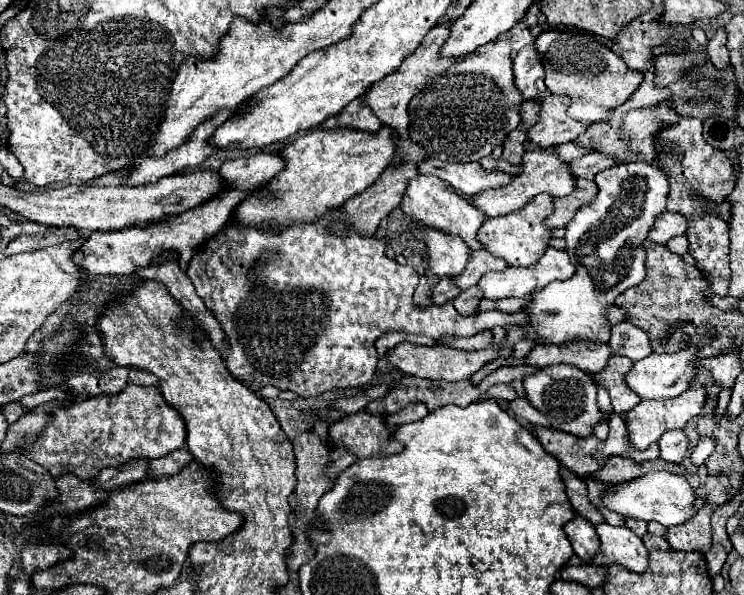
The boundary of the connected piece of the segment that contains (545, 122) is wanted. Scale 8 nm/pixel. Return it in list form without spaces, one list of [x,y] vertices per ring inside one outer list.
[[[548,95],[542,99],[542,113],[540,113],[540,121],[528,129],[528,139],[536,145],[540,145],[542,149],[548,149],[548,147],[556,147],[556,145],[562,145],[562,143],[570,143],[574,141],[578,135],[582,135],[586,131],[586,123],[578,123],[576,119],[568,117],[566,109],[568,109],[568,103],[570,99],[564,97],[564,95]]]

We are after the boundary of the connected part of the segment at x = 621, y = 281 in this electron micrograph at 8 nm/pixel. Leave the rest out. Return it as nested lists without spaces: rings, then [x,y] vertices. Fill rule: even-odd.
[[[638,161],[604,169],[594,181],[598,185],[596,199],[580,207],[566,227],[566,251],[578,265],[574,277],[534,291],[534,299],[526,307],[532,323],[506,329],[508,335],[502,347],[512,347],[520,339],[532,339],[534,343],[544,339],[546,345],[564,345],[574,339],[608,343],[610,327],[604,313],[620,293],[646,277],[644,241],[656,217],[666,211],[666,173],[646,161]]]

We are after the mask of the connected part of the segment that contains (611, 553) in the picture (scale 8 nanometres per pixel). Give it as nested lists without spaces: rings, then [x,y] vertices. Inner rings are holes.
[[[608,523],[596,525],[602,547],[594,557],[596,565],[622,565],[632,573],[644,573],[648,569],[648,549],[642,539],[628,527],[612,527]]]

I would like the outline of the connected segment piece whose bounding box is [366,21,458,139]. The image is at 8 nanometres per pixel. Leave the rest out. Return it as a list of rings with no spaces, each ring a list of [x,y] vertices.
[[[448,21],[448,23],[438,23],[438,25],[424,37],[424,41],[420,43],[420,47],[418,47],[410,57],[404,59],[404,63],[400,65],[398,71],[390,73],[390,75],[386,75],[384,79],[380,79],[378,83],[374,83],[374,87],[368,89],[368,93],[366,93],[366,105],[368,105],[372,111],[376,111],[376,117],[378,117],[382,123],[394,127],[402,139],[408,139],[408,123],[410,123],[410,119],[408,119],[408,103],[410,103],[410,99],[412,99],[416,93],[420,93],[420,89],[422,89],[432,77],[440,75],[446,67],[450,67],[452,63],[458,61],[458,59],[440,59],[440,47],[444,45],[444,39],[448,39],[448,31],[450,31],[450,29],[452,29],[452,21]]]

